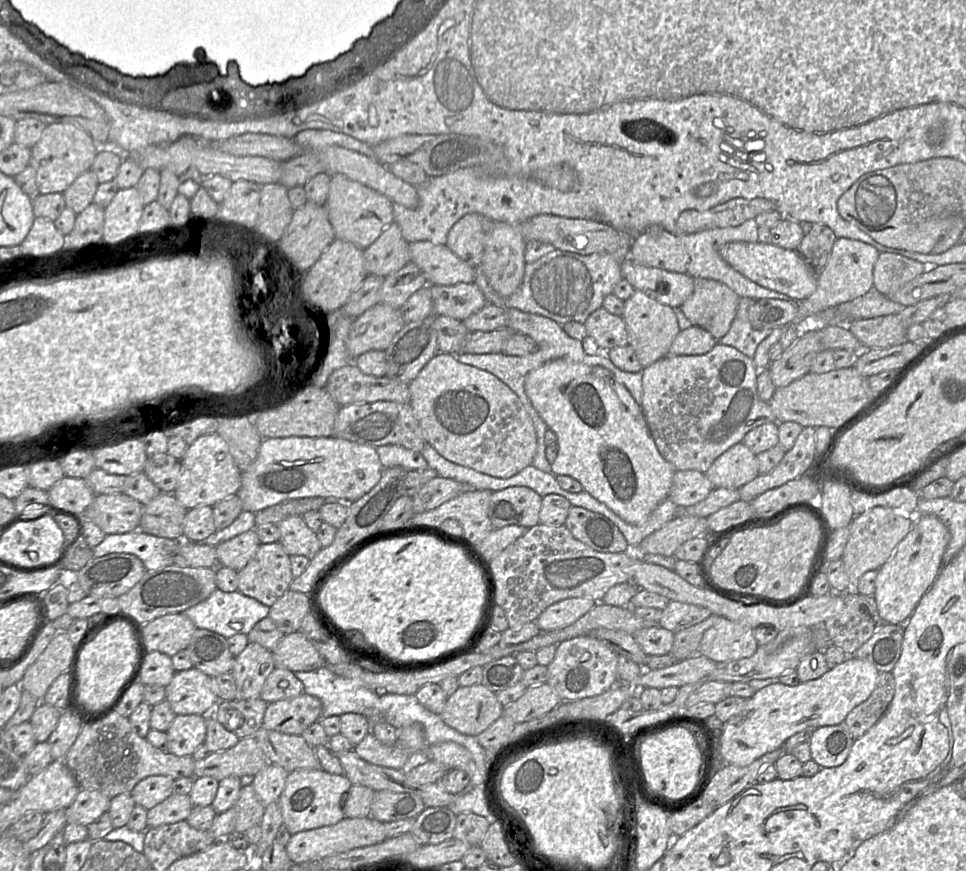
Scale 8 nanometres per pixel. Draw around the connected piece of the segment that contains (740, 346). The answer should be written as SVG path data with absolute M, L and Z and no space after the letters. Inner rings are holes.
M743 297L739 300L736 316L729 331L718 343L736 348L744 355L753 358L758 345L770 334L772 330L759 331L752 328L748 310L753 303L751 298Z

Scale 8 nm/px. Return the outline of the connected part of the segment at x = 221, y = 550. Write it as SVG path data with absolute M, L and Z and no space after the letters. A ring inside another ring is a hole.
M255 529L224 541L216 546L218 565L239 572L254 557L260 545Z

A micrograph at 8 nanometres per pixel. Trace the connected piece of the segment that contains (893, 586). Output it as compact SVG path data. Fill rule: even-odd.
M915 516L911 531L877 570L873 597L884 622L899 624L907 617L910 618L922 596L936 580L949 540L949 530L937 516Z

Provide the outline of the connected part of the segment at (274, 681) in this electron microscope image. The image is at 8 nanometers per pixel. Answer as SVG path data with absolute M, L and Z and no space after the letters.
M275 667L264 683L260 698L269 704L294 698L302 693L304 686L294 672Z

